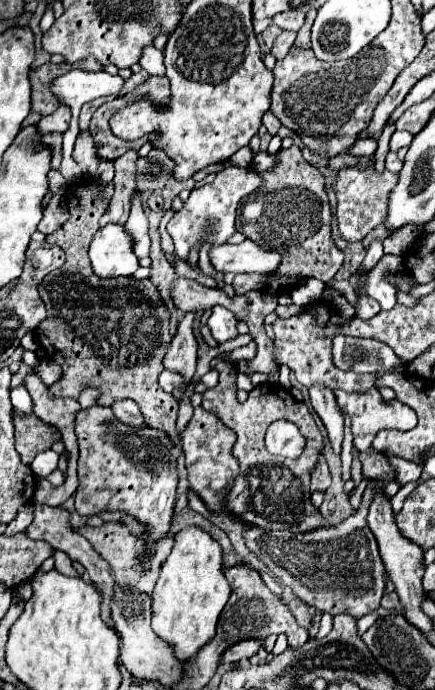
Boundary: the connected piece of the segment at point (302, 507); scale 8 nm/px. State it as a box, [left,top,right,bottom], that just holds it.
[202,368,324,530]

